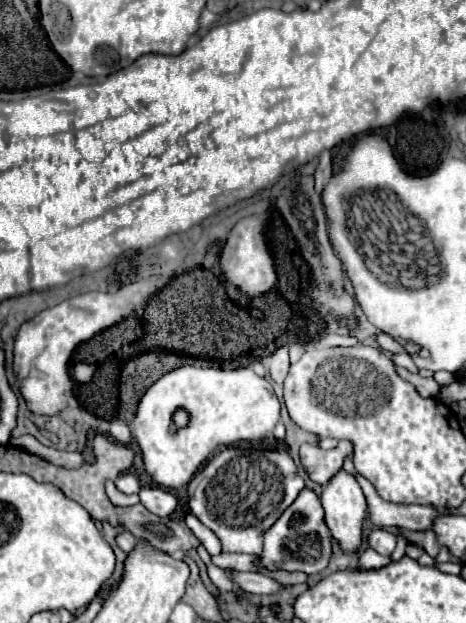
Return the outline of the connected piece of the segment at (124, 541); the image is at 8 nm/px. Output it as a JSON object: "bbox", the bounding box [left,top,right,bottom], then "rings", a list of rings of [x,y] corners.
{"bbox":[117,530,137,552],"rings":[[[121,530],[117,534],[117,546],[123,550],[123,552],[131,552],[131,548],[137,544],[137,538],[129,532],[129,530]]]}

